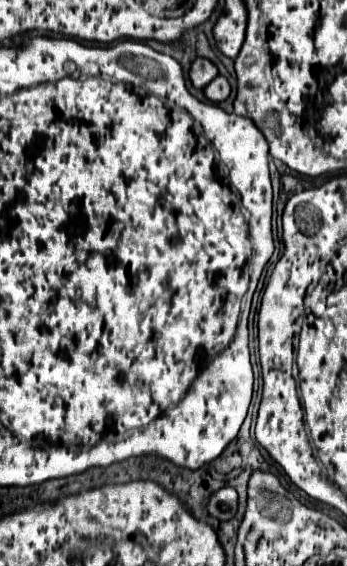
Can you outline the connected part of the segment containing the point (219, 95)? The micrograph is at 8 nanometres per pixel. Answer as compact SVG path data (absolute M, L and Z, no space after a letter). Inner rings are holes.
M216 75L216 77L206 85L204 95L206 95L206 99L210 99L210 101L214 101L214 103L220 103L220 101L224 101L224 99L230 95L230 83L226 81L226 77Z

